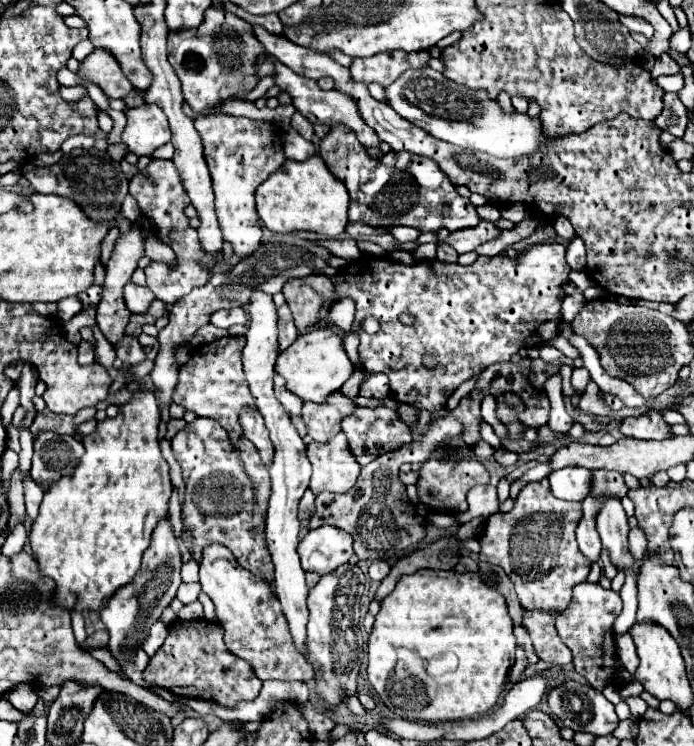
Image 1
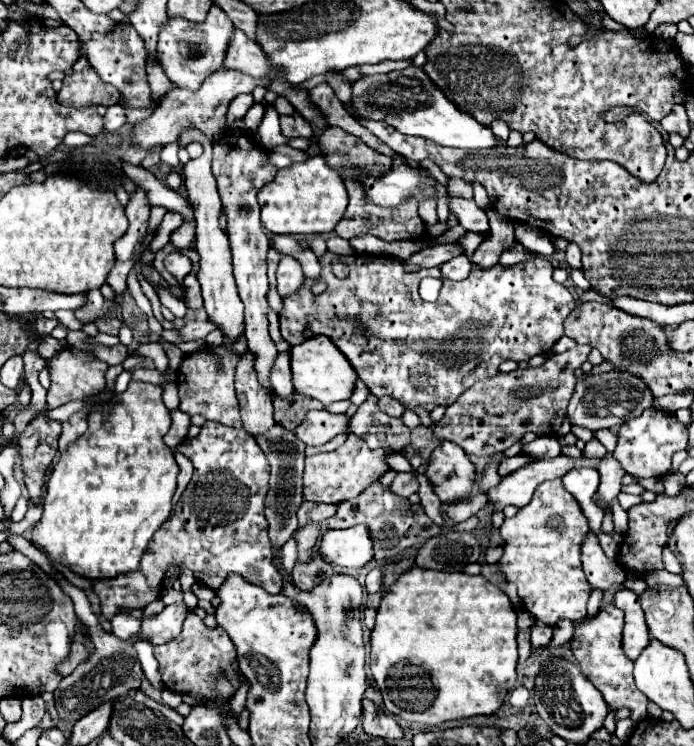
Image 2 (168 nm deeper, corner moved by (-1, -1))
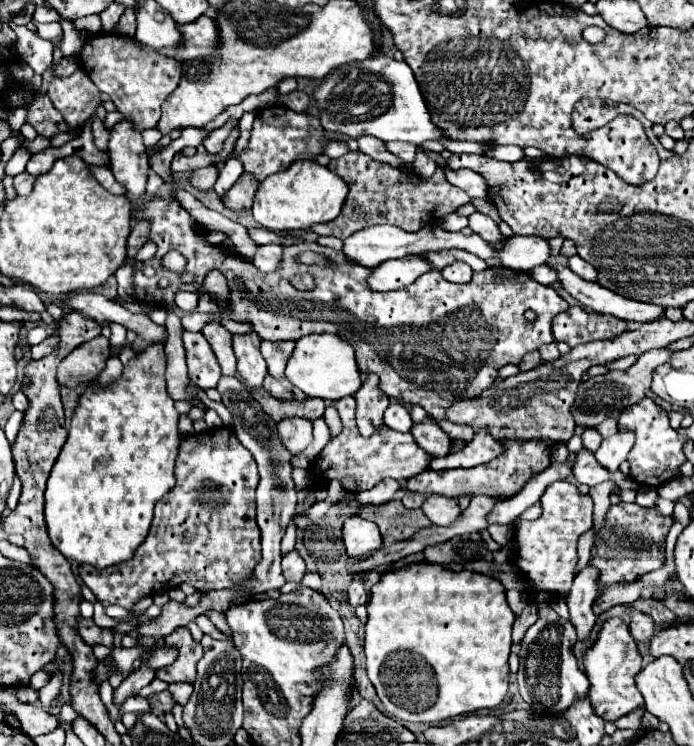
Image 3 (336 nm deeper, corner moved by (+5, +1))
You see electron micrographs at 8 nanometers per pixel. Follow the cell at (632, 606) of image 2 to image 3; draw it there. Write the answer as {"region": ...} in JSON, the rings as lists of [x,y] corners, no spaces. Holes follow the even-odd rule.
{"region":[[[632,609],[630,617],[632,617],[630,633],[632,633],[632,637],[636,641],[646,641],[646,639],[650,639],[654,635],[654,619],[650,615]]]}

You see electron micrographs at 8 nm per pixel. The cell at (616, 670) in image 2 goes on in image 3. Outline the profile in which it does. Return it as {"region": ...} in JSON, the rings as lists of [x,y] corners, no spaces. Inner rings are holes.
{"region":[[[610,619],[602,625],[598,641],[584,655],[584,669],[590,679],[590,701],[596,715],[606,721],[616,721],[634,709],[644,707],[644,699],[636,689],[636,673],[642,669],[642,657],[636,647],[634,637],[620,619]]]}

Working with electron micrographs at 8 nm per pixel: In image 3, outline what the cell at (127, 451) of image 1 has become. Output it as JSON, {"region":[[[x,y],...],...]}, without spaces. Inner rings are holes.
{"region":[[[154,343],[130,361],[116,381],[106,387],[94,383],[82,393],[70,423],[68,441],[52,467],[46,487],[48,535],[66,559],[104,569],[132,557],[136,547],[148,535],[154,503],[174,487],[174,461],[180,445],[180,415],[174,409],[174,399],[166,391],[164,371],[164,345]]]}

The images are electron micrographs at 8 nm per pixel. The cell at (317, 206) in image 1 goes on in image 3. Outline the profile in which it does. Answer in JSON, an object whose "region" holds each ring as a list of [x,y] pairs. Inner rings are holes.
{"region":[[[296,161],[292,167],[274,173],[266,177],[256,191],[252,215],[254,219],[274,231],[296,231],[296,229],[308,229],[314,223],[326,223],[334,221],[340,215],[340,209],[346,201],[348,185],[342,181],[336,173],[332,173],[328,167],[316,163],[316,161]]]}

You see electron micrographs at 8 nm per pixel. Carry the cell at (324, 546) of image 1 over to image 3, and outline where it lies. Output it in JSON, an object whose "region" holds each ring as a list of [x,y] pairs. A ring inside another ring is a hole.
{"region":[[[348,517],[342,535],[346,551],[354,559],[364,559],[382,547],[382,535],[378,525],[362,517]]]}

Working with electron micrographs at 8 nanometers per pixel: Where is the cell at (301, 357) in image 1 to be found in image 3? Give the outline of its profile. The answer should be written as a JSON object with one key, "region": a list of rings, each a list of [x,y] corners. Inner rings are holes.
{"region":[[[310,335],[298,339],[296,349],[286,365],[286,377],[308,397],[320,397],[326,401],[354,395],[362,387],[362,373],[356,365],[354,347],[338,335]]]}

